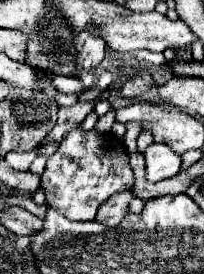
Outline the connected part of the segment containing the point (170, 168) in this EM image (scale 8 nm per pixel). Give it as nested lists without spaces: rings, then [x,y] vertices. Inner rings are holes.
[[[152,143],[144,151],[146,159],[146,181],[156,183],[160,179],[174,177],[180,169],[180,157],[166,147],[166,143]]]

